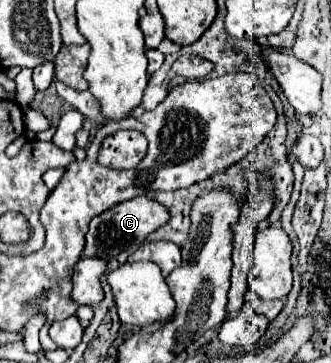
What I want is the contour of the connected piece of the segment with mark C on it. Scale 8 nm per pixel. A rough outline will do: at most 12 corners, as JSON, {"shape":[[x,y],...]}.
{"shape":[[148,195],[90,221],[84,257],[136,251],[170,221]]}

